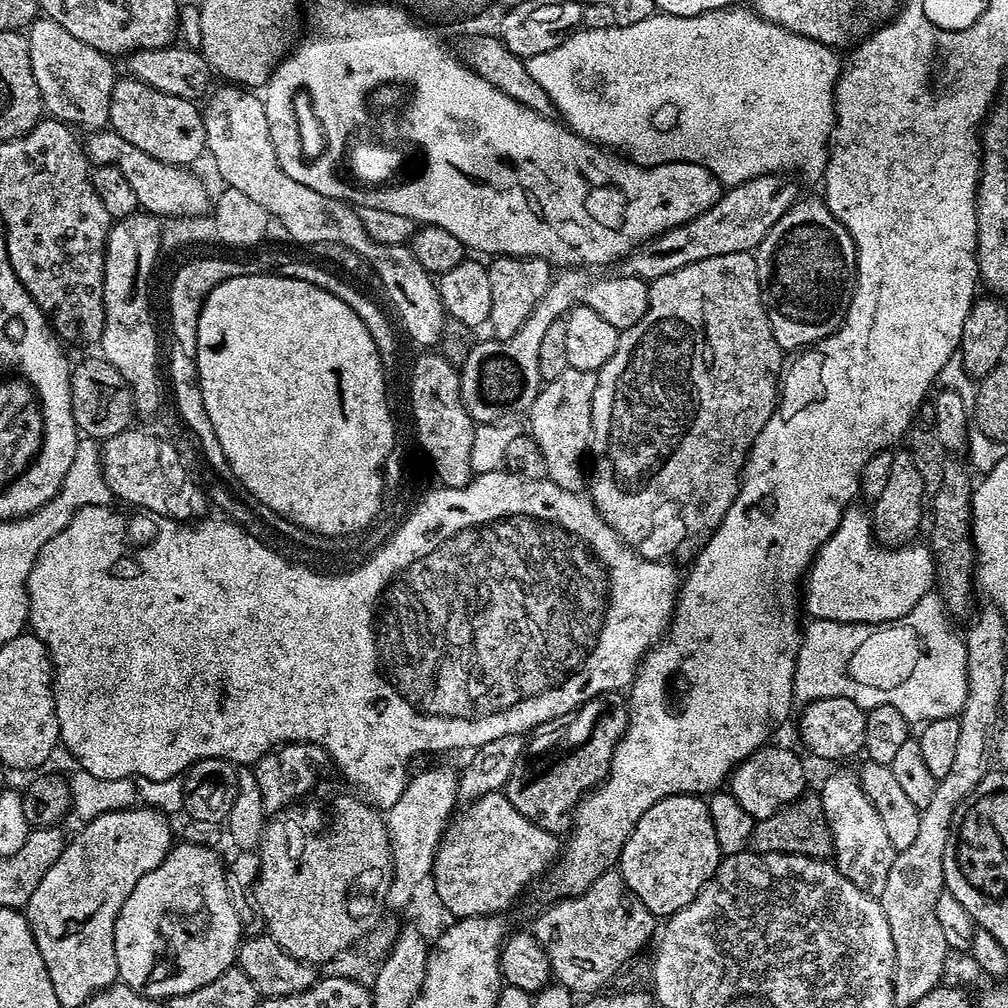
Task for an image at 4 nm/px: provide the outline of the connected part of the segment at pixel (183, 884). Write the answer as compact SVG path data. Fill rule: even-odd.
M177 843L150 874L138 880L130 898L122 906L114 926L114 954L118 958L118 977L130 990L151 1000L167 1002L172 996L189 994L214 982L237 963L242 943L242 921L234 910L226 886L226 864L204 844Z

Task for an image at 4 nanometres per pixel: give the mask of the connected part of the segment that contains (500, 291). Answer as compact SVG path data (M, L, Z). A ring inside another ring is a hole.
M498 256L491 263L487 265L490 274L490 318L487 327L492 328L491 335L497 340L514 338L552 284L554 268L548 261L533 256Z

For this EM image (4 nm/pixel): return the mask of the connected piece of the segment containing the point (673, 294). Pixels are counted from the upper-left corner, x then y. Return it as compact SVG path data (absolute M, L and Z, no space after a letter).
M739 252L733 256L722 254L718 258L702 258L702 262L694 262L690 266L682 266L682 270L674 270L674 274L662 274L662 278L649 283L646 314L642 314L642 318L638 318L638 322L634 322L631 331L621 331L618 338L618 346L614 350L614 354L610 354L608 361L600 367L599 372L595 373L597 386L594 388L593 396L592 441L590 447L590 499L592 504L598 510L600 517L619 534L621 540L628 547L635 548L644 559L659 560L661 562L667 561L669 558L672 558L668 556L674 555L687 540L698 539L697 541L699 541L701 538L707 537L713 528L717 528L720 525L720 519L724 517L726 510L730 510L730 506L736 500L736 495L740 492L741 476L744 466L748 462L748 451L752 449L754 442L758 438L758 434L762 434L762 426L766 426L766 422L772 416L772 411L776 409L778 403L778 381L782 376L782 360L780 364L780 356L782 357L782 349L778 346L778 342L772 333L772 324L768 320L768 311L764 309L764 300L760 296L758 266L756 265L755 255L752 252Z

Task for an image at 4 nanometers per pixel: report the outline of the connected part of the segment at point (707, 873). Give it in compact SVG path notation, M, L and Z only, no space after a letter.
M667 796L662 798L662 802L654 802L654 806L650 806L650 810L642 814L642 818L638 818L638 826L634 826L626 846L620 852L618 871L629 892L641 900L653 916L667 918L682 910L704 889L719 868L721 859L718 838L714 838L714 822L710 822L707 803L698 796Z

